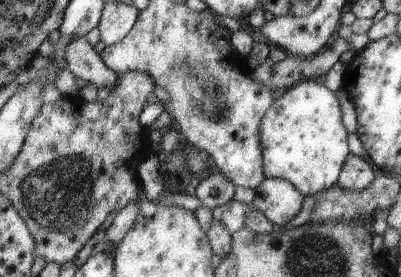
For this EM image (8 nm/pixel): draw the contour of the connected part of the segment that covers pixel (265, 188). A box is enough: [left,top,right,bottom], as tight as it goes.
[252,177,305,227]

